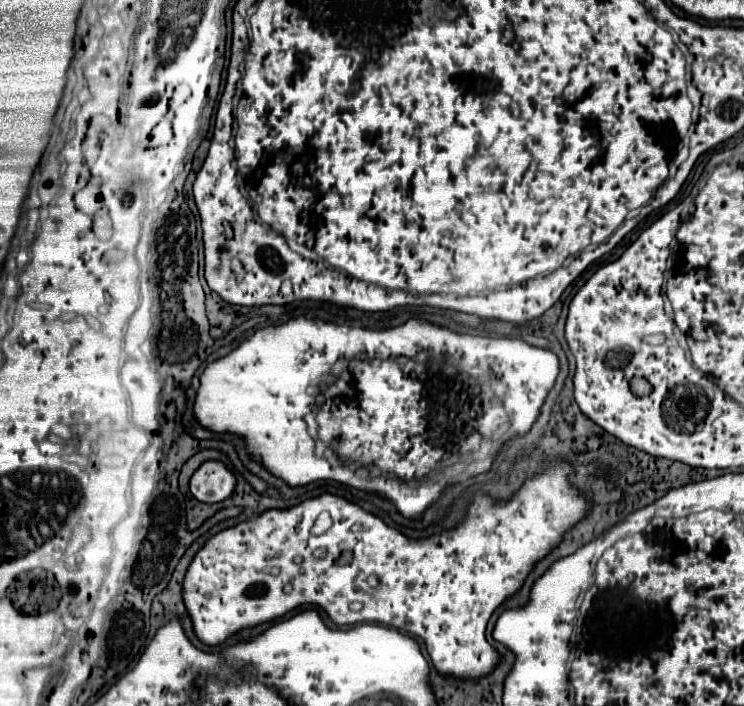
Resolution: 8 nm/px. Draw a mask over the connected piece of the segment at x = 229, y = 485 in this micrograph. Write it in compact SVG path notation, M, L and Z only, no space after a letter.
M205 462L191 478L191 494L199 502L221 502L235 488L235 476L221 462Z

